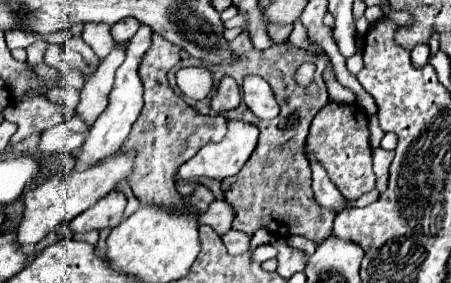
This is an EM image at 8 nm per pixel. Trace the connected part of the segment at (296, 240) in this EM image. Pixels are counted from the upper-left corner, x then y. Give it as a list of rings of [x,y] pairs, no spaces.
[[[290,236],[290,238],[286,238],[286,240],[288,240],[288,244],[294,244],[296,248],[306,250],[306,254],[308,254],[308,256],[310,256],[310,254],[318,248],[318,244],[320,244],[320,242],[308,240],[308,238],[304,238],[304,236]]]

